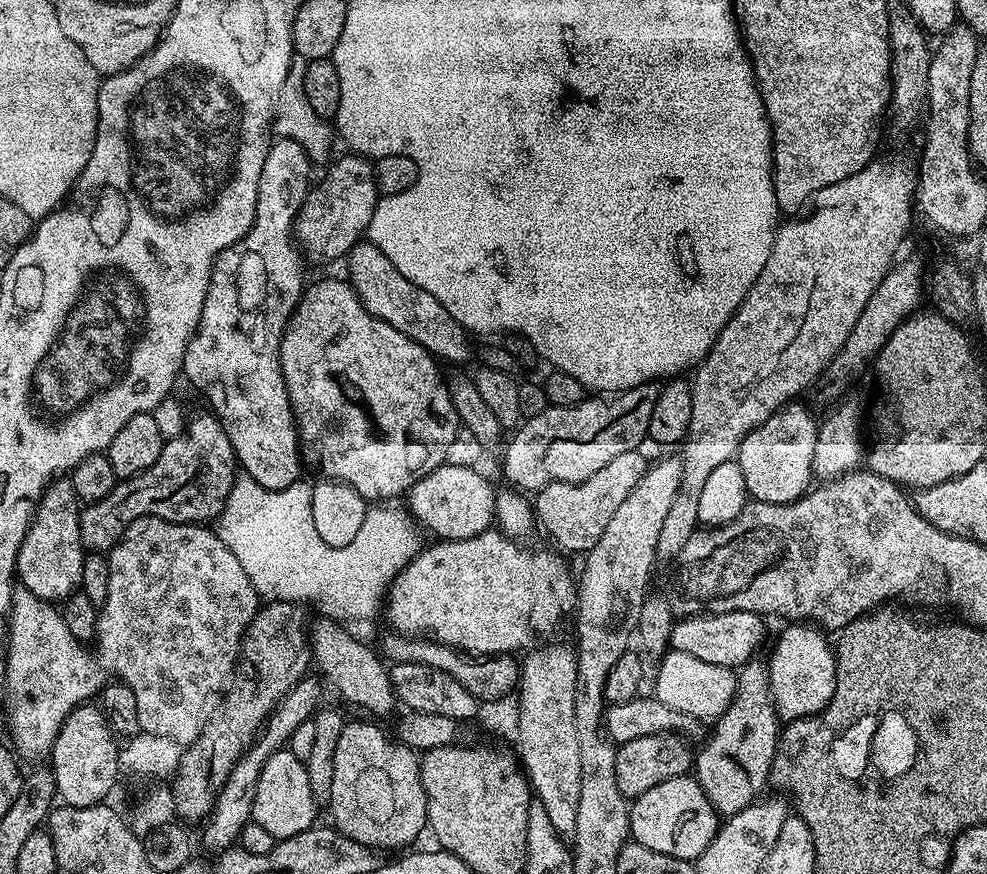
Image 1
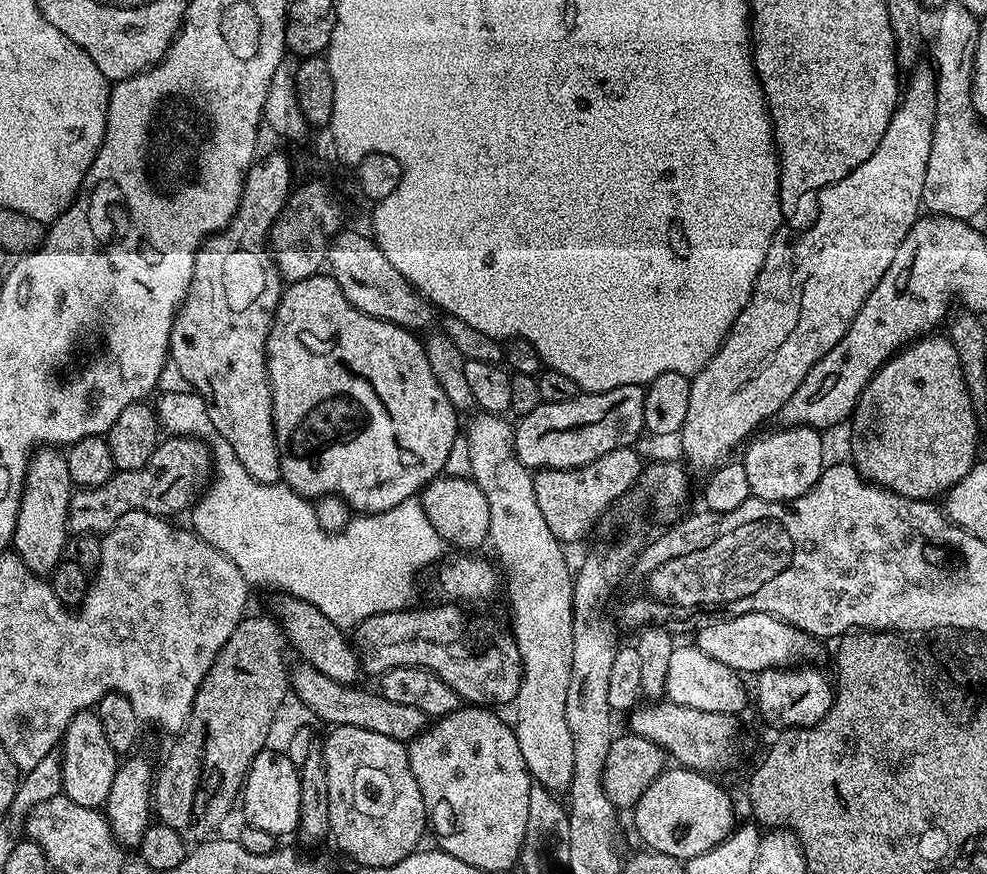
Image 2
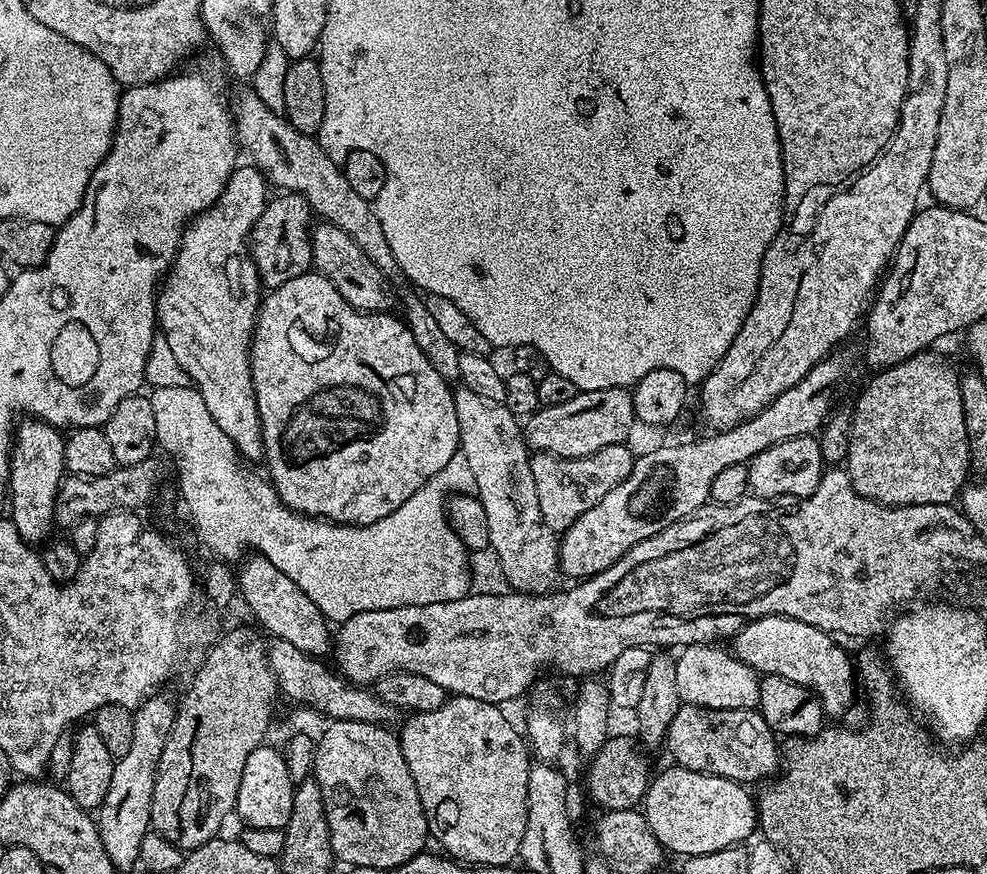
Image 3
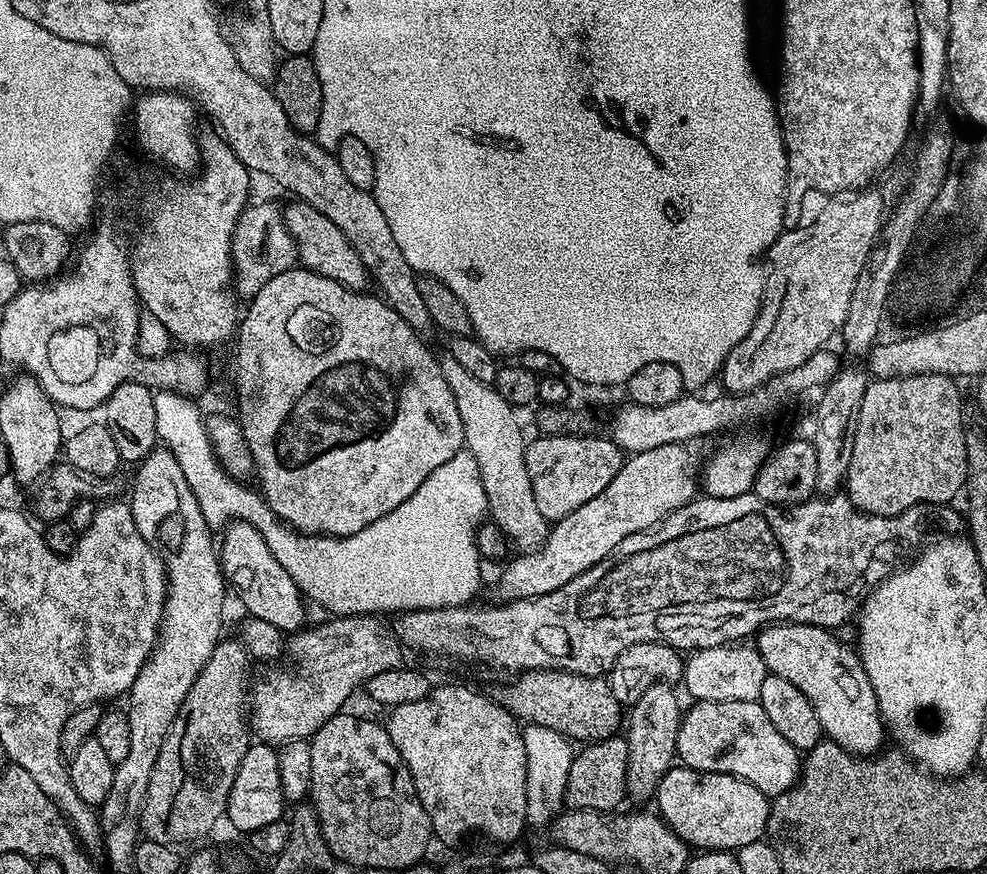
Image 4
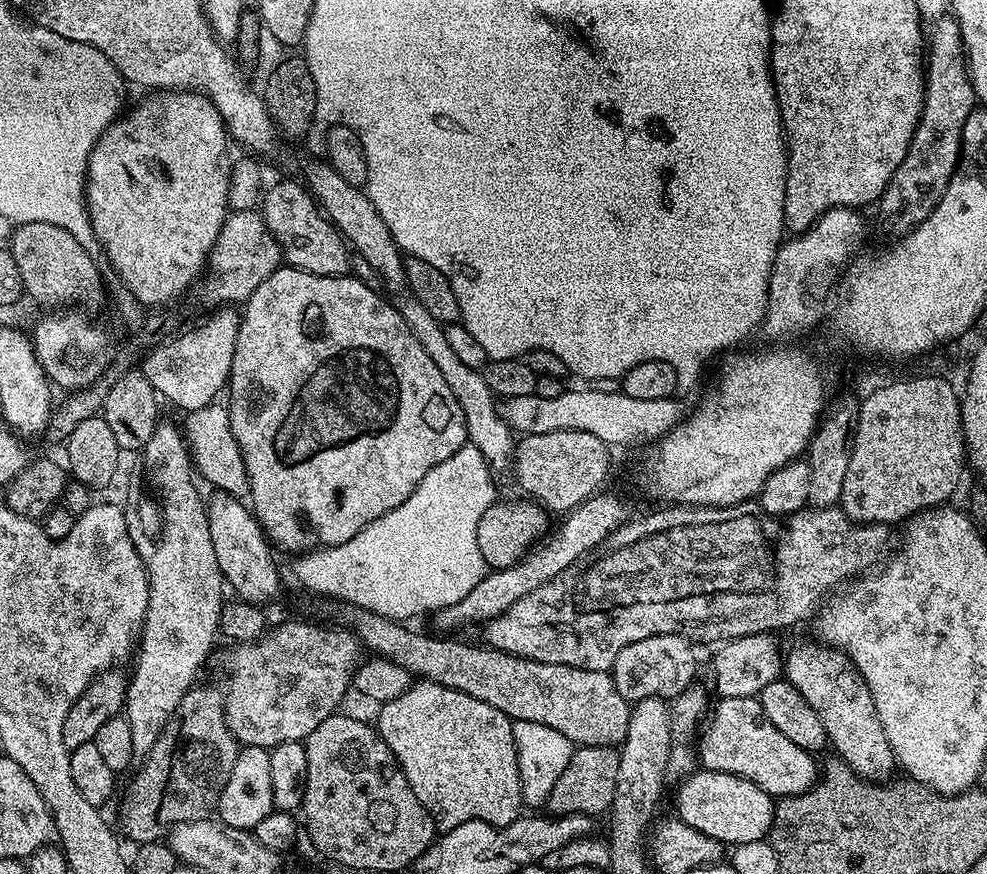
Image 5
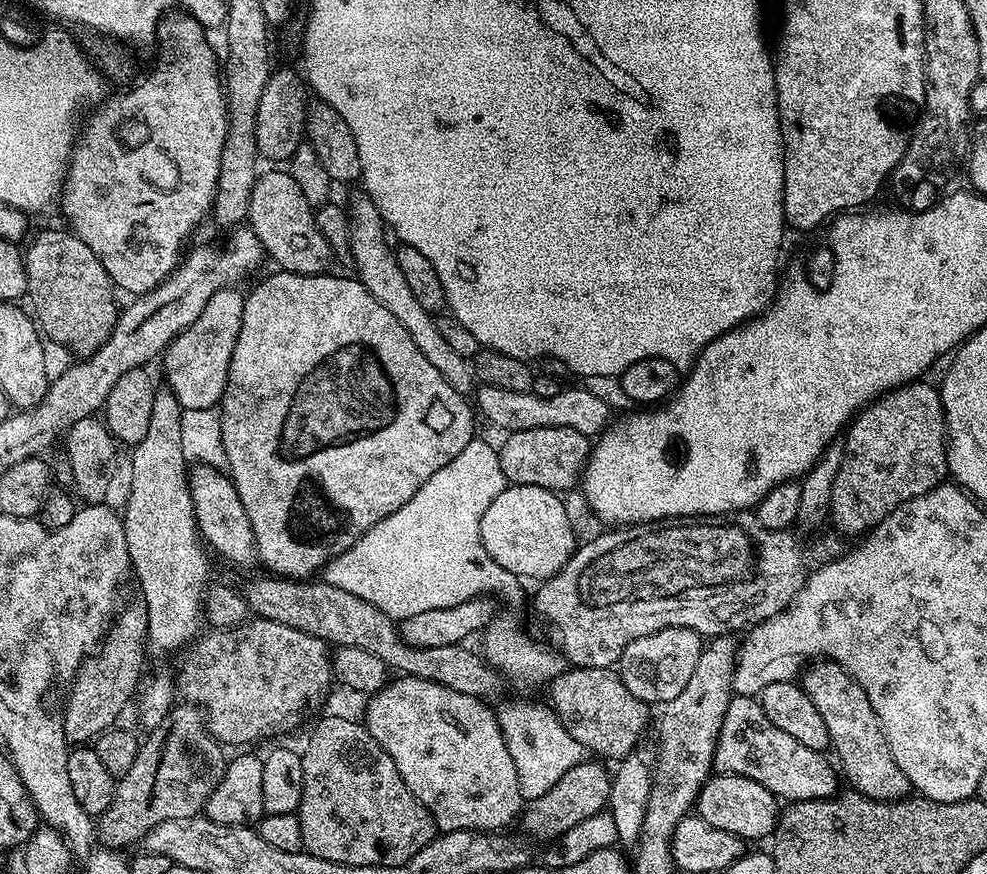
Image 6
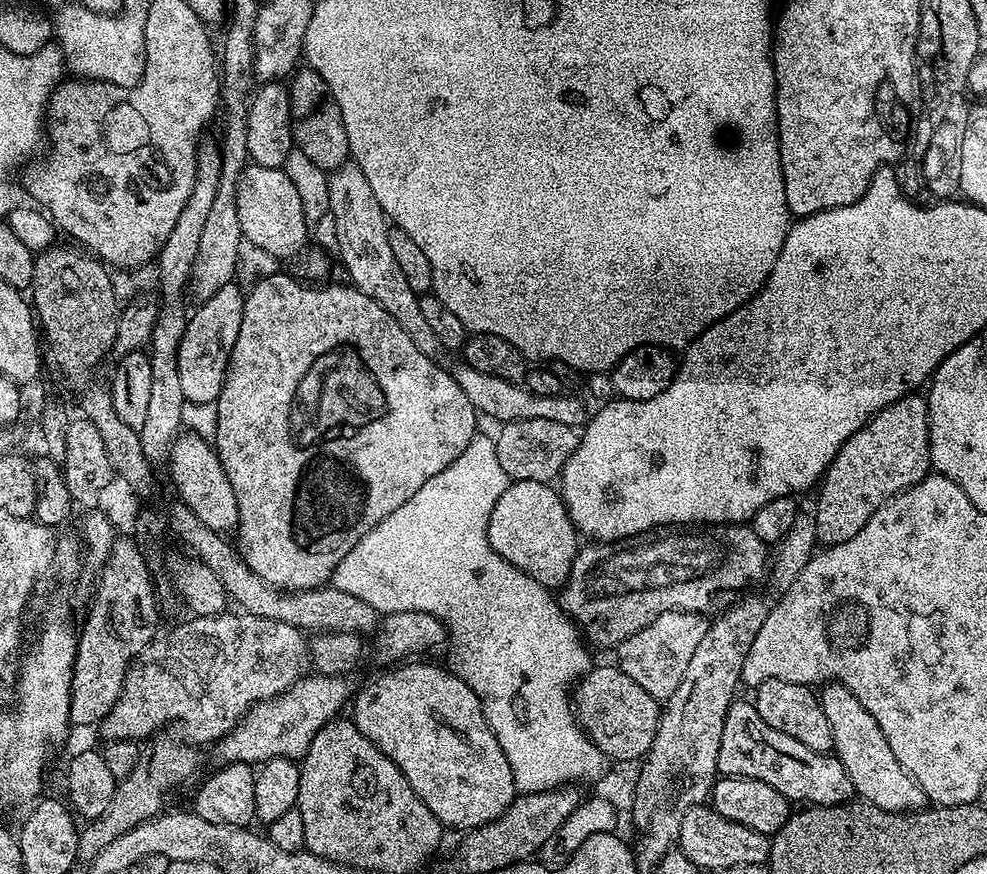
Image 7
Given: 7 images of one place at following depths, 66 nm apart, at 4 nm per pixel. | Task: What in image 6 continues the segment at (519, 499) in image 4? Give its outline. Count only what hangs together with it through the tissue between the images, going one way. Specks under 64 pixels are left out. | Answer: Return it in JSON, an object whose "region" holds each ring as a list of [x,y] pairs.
{"region":[[[367,194],[359,195],[353,198],[352,205],[348,208],[349,214],[352,215],[348,220],[348,248],[352,251],[353,262],[356,263],[355,275],[360,283],[366,286],[368,293],[378,302],[382,302],[382,306],[386,306],[386,310],[390,310],[390,314],[394,314],[394,318],[402,322],[402,326],[406,326],[406,334],[414,338],[414,346],[422,350],[422,355],[438,369],[438,374],[442,374],[442,378],[446,378],[446,382],[450,382],[454,390],[471,393],[478,380],[473,365],[447,344],[446,338],[442,338],[438,331],[437,317],[414,298],[405,275],[399,270],[393,245],[388,245],[386,225],[380,217],[378,206],[374,206]]]}

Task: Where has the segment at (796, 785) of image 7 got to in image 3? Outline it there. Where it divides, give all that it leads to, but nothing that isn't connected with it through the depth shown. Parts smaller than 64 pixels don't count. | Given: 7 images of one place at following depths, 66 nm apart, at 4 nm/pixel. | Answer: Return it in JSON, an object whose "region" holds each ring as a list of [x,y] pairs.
{"region":[[[681,703],[678,714],[674,714],[674,722],[670,722],[668,727],[667,748],[681,768],[730,778],[745,786],[775,777],[782,764],[782,748],[777,733],[756,708],[714,710]]]}

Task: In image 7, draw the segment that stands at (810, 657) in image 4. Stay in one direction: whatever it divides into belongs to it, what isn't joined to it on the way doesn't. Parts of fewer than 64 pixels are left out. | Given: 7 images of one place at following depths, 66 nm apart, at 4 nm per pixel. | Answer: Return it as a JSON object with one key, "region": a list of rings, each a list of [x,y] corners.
{"region":[[[828,682],[819,689],[822,714],[826,714],[826,722],[830,722],[830,730],[834,734],[834,755],[846,766],[846,774],[850,774],[853,793],[865,804],[873,804],[887,812],[914,812],[923,809],[926,797],[922,786],[918,786],[911,774],[894,758],[894,750],[890,750],[890,742],[886,742],[886,734],[874,722],[874,714],[846,690],[846,686]]]}

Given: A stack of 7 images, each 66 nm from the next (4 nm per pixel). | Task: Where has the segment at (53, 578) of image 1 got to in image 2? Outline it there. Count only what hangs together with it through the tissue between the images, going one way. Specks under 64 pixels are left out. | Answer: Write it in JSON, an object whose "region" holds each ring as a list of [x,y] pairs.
{"region":[[[44,446],[33,451],[24,476],[24,493],[20,499],[18,518],[14,526],[11,547],[30,571],[51,574],[65,559],[64,547],[69,547],[68,507],[74,491],[67,455],[59,447]]]}

